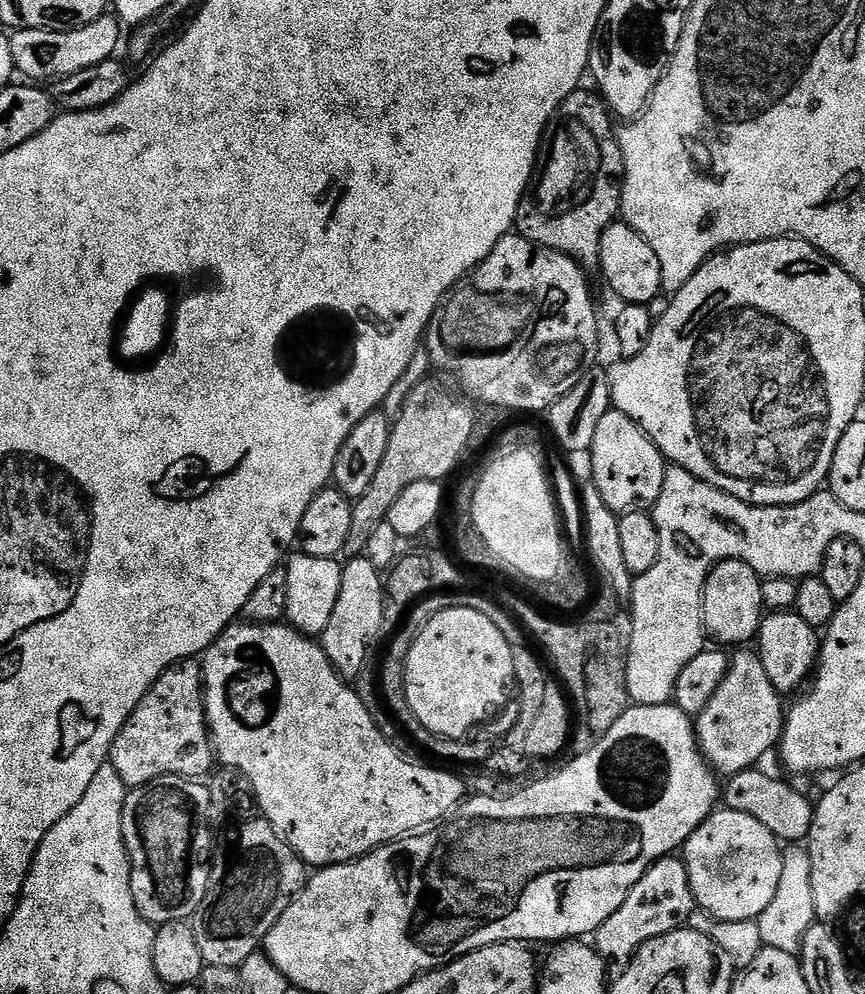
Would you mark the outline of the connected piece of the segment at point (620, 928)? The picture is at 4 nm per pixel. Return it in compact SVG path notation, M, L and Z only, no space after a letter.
M675 855L659 860L626 894L626 902L594 934L594 947L600 953L604 963L613 977L618 977L632 965L636 951L656 936L670 934L675 928L683 928L697 911L698 905L692 887L690 874L686 870L683 859Z

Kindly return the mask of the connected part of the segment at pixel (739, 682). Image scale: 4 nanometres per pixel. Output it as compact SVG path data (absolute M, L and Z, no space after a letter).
M736 650L731 653L728 662L728 673L722 680L722 686L714 690L706 710L702 710L700 716L695 717L696 738L700 742L700 750L704 754L705 760L712 765L713 769L721 777L737 776L739 772L747 772L755 769L756 764L768 751L775 749L784 736L784 718L786 715L786 704L783 704L782 694L770 682L770 677L766 675L765 668L762 667L759 655L755 651Z

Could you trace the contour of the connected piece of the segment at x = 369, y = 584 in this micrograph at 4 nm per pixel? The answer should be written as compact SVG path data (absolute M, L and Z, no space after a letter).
M367 555L349 559L347 563L342 567L342 590L338 594L338 602L334 602L334 614L330 614L330 622L318 637L318 642L341 676L356 678L365 671L368 651L384 628L386 584L381 569L376 568Z

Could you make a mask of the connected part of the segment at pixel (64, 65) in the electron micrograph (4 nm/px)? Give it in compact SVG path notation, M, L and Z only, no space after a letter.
M106 14L90 26L70 28L67 30L26 30L13 31L10 36L10 54L12 66L21 77L32 82L51 82L60 80L70 74L78 74L78 70L86 70L90 66L98 66L98 62L106 62L117 55L116 47L120 44L122 25L115 15Z

